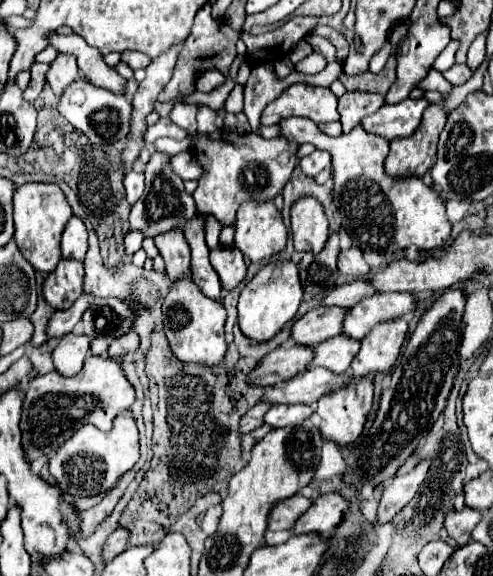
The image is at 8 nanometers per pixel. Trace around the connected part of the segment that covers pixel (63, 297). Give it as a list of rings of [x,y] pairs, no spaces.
[[[62,258],[54,272],[48,274],[42,286],[42,294],[46,302],[54,310],[64,310],[72,306],[72,302],[82,294],[82,278],[84,264],[80,260]]]

